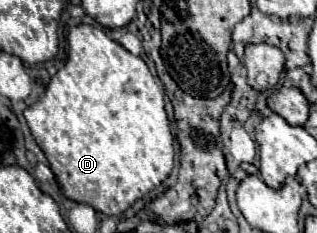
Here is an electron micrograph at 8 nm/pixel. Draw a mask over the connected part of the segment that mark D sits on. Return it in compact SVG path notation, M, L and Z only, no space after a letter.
M86 23L72 27L72 29L68 31L68 47L70 47L70 49L68 49L68 61L66 61L66 65L50 79L44 97L24 111L24 117L26 117L26 121L28 121L28 127L30 127L30 131L32 131L34 139L36 139L36 143L38 143L38 147L46 153L46 159L48 159L48 163L50 163L50 169L52 169L52 173L56 175L56 179L58 179L58 183L60 183L64 195L66 195L68 199L72 199L72 201L88 203L90 207L94 207L94 211L98 211L98 213L102 213L102 215L120 215L120 213L124 213L136 199L144 197L150 189L158 187L158 185L170 175L170 171L172 171L172 167L174 167L174 141L172 141L170 123L168 123L168 117L166 117L166 111L164 111L164 91L162 91L162 87L156 85L156 81L154 81L154 77L152 77L148 65L146 65L140 57L136 57L136 55L132 55L130 51L126 51L120 43L112 41L100 27L86 25Z

